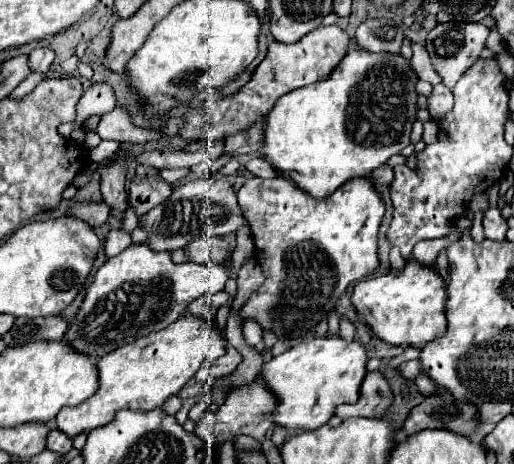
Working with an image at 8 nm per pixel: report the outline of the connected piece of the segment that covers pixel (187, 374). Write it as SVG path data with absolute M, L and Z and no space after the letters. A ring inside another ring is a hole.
M183 315L169 327L145 335L129 345L119 347L111 355L103 355L97 361L99 389L87 401L77 407L65 407L57 413L57 429L69 437L89 433L101 425L107 425L119 409L153 411L161 407L171 395L177 395L183 385L195 377L205 361L215 361L225 353L225 341L219 329L211 329L203 319Z

